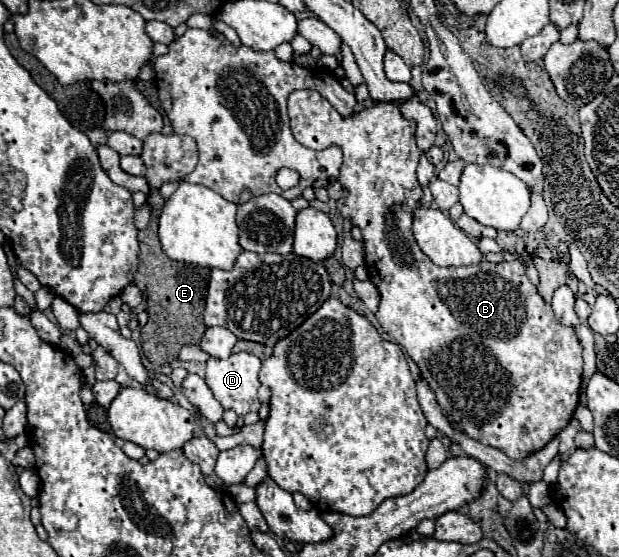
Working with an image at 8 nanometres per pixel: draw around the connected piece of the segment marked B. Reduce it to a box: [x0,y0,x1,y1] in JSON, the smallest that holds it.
[289,90,583,458]

